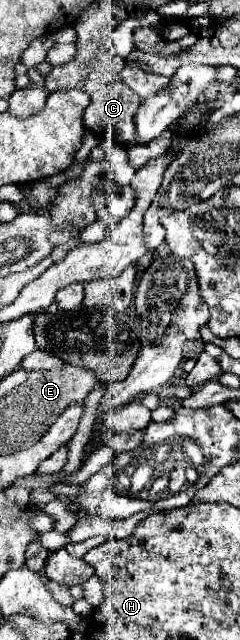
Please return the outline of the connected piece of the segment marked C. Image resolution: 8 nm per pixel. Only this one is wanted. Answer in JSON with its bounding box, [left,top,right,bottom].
[44,41,140,147]

